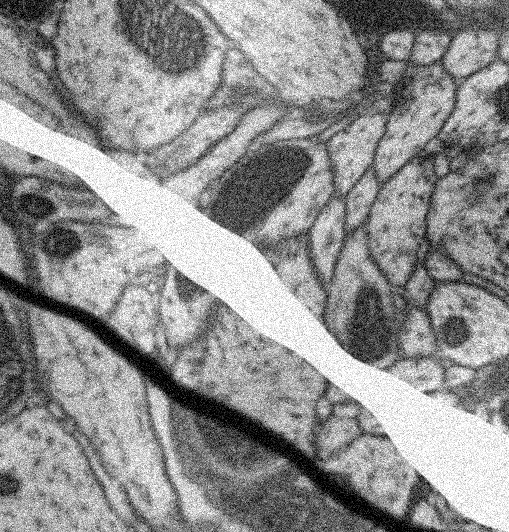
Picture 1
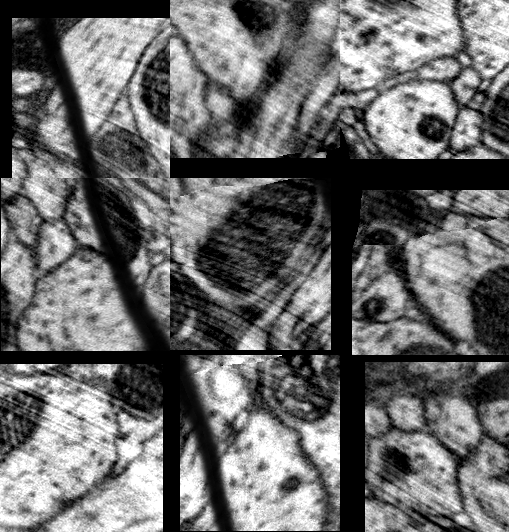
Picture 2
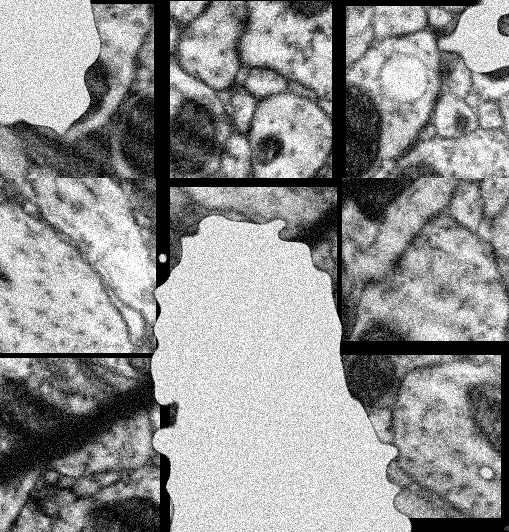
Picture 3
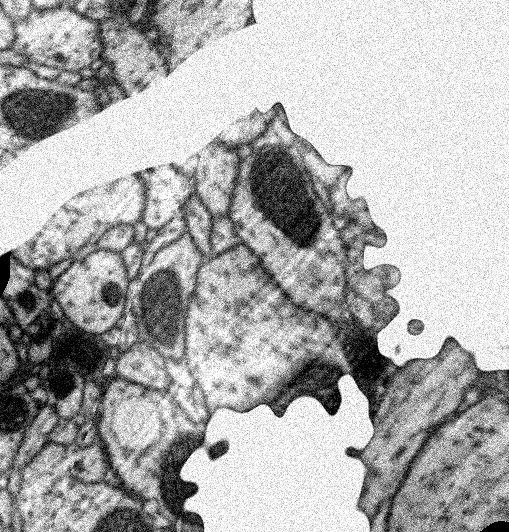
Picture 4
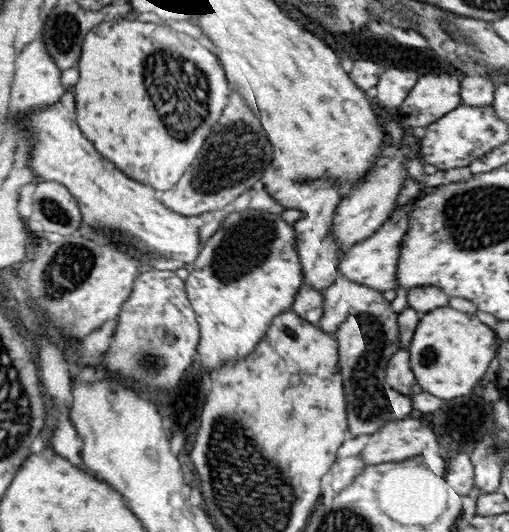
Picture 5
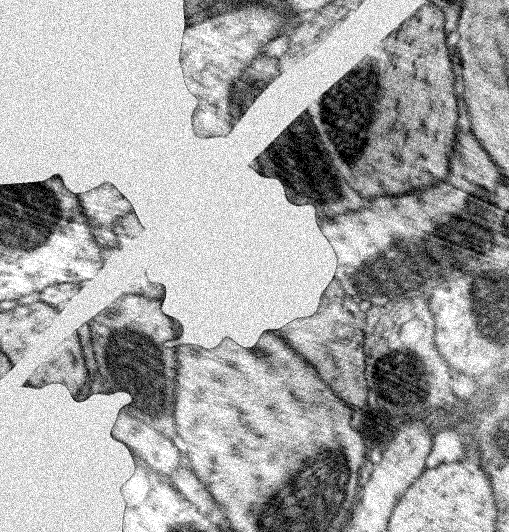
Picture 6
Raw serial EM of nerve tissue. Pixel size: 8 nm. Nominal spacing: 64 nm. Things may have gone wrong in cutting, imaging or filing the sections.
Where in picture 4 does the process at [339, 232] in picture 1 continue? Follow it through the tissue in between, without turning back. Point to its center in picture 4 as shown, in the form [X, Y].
[221, 235]

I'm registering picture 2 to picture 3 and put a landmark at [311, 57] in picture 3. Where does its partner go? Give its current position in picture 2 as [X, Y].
[391, 54]

